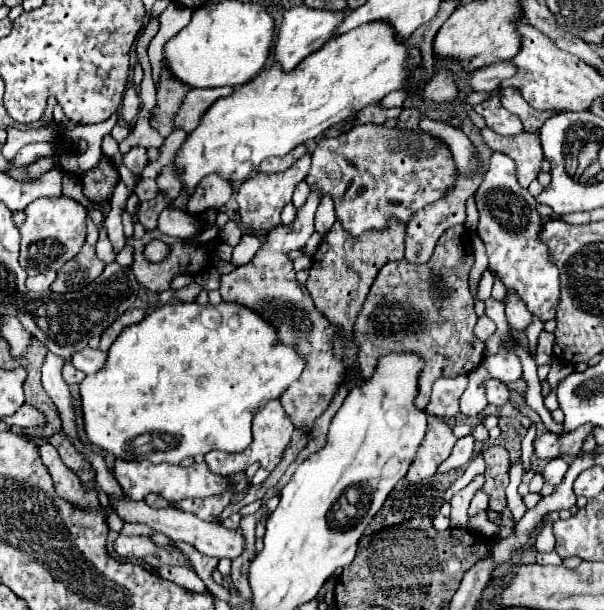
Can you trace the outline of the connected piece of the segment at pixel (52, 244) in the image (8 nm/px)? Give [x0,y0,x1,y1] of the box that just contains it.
[18,197,86,275]

